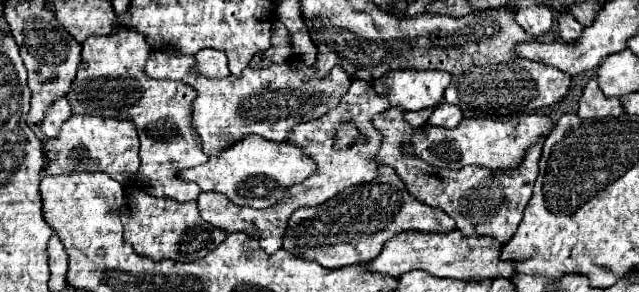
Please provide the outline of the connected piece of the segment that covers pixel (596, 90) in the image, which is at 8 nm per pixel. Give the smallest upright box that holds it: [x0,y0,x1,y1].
[577,80,623,120]

